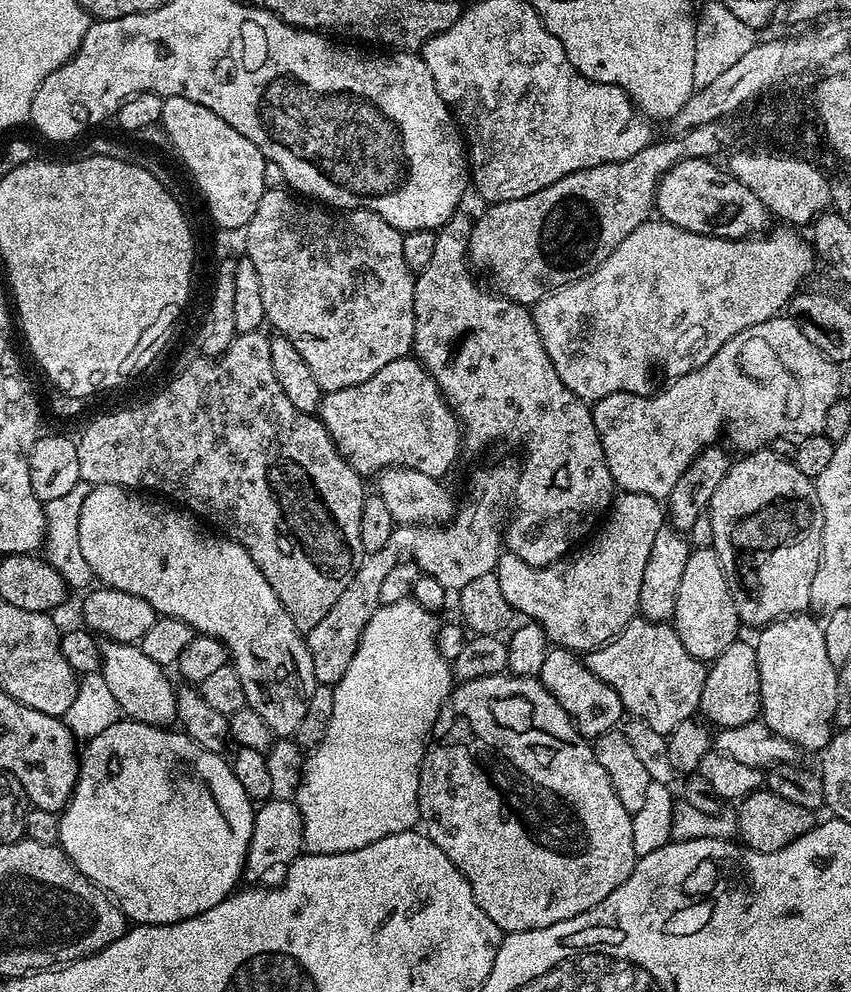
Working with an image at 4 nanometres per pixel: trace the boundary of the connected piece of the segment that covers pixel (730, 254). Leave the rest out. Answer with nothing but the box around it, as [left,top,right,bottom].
[531,218,814,402]

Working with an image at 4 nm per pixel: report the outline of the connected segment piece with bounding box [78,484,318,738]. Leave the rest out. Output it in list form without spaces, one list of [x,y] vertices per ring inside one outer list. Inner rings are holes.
[[[97,484],[86,494],[78,542],[95,579],[101,585],[146,598],[157,614],[178,618],[197,633],[223,642],[231,667],[242,682],[247,707],[253,708],[262,722],[270,726],[273,737],[295,737],[302,718],[306,718],[306,706],[310,706],[310,698],[318,687],[307,639],[297,630],[292,616],[282,606],[278,594],[274,594],[270,582],[266,582],[254,558],[250,558],[239,542],[203,532],[201,521],[183,507],[159,499],[147,500],[144,496],[147,495],[113,484]]]

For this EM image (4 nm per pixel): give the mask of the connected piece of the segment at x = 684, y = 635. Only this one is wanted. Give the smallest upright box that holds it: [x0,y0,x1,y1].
[674,548,742,662]

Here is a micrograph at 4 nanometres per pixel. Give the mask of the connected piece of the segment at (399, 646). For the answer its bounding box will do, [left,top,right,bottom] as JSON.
[294,600,454,854]

